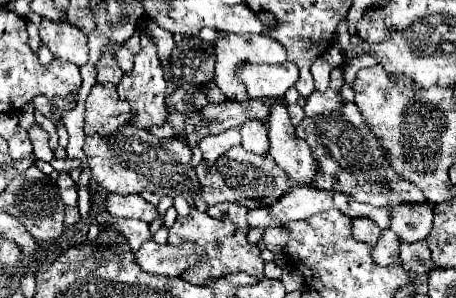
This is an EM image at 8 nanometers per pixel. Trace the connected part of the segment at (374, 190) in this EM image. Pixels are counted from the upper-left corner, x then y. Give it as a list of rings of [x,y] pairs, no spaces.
[[[327,89],[325,93],[313,91],[305,103],[305,117],[295,127],[297,137],[301,137],[309,147],[313,157],[317,157],[317,181],[313,181],[319,189],[333,189],[351,195],[355,201],[395,207],[399,203],[421,203],[425,195],[417,185],[397,177],[389,161],[385,161],[385,149],[381,141],[369,129],[369,123],[361,115],[355,103],[349,103]]]

